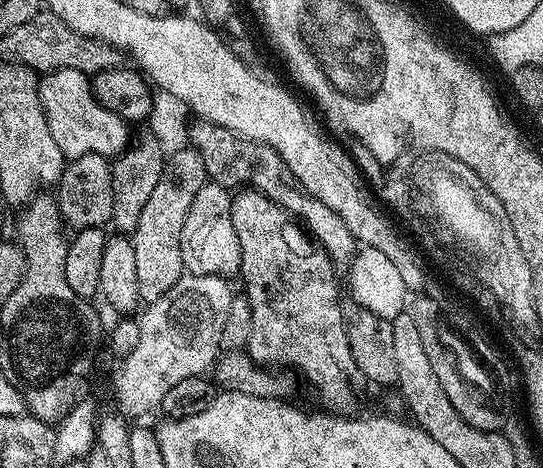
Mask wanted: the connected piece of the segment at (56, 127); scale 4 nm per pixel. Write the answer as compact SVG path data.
M64 68L43 73L38 95L48 120L48 132L52 132L52 140L56 140L63 158L73 160L85 154L99 154L110 160L127 149L127 122L95 100L87 71Z

